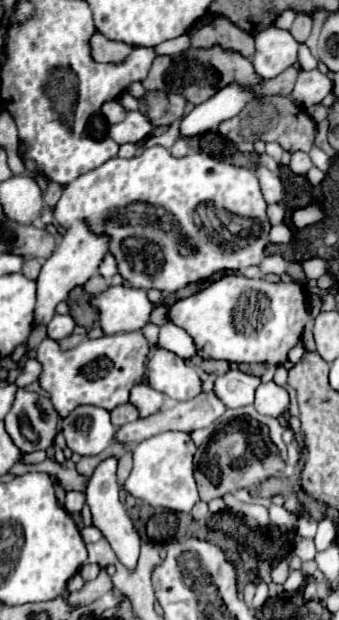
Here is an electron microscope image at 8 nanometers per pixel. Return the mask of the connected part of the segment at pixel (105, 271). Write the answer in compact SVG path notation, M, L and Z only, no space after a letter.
M105 255L103 257L103 261L101 261L101 265L99 265L99 269L97 269L105 279L111 279L115 273L117 273L117 263L115 263L115 259L113 259L113 255Z

